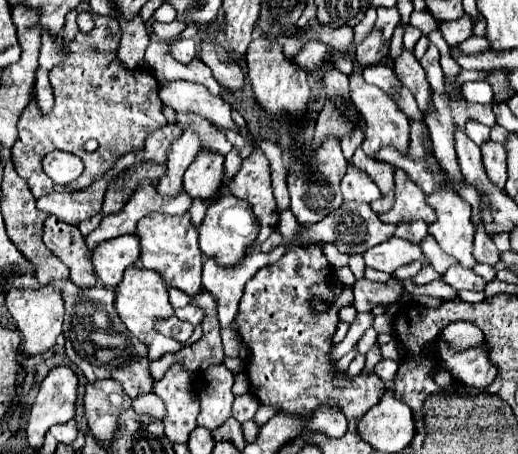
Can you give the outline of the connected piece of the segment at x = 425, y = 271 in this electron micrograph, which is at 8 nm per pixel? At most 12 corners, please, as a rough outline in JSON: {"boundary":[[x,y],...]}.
{"boundary":[[424,265],[412,277],[414,285],[426,285],[440,275],[434,267]]}

